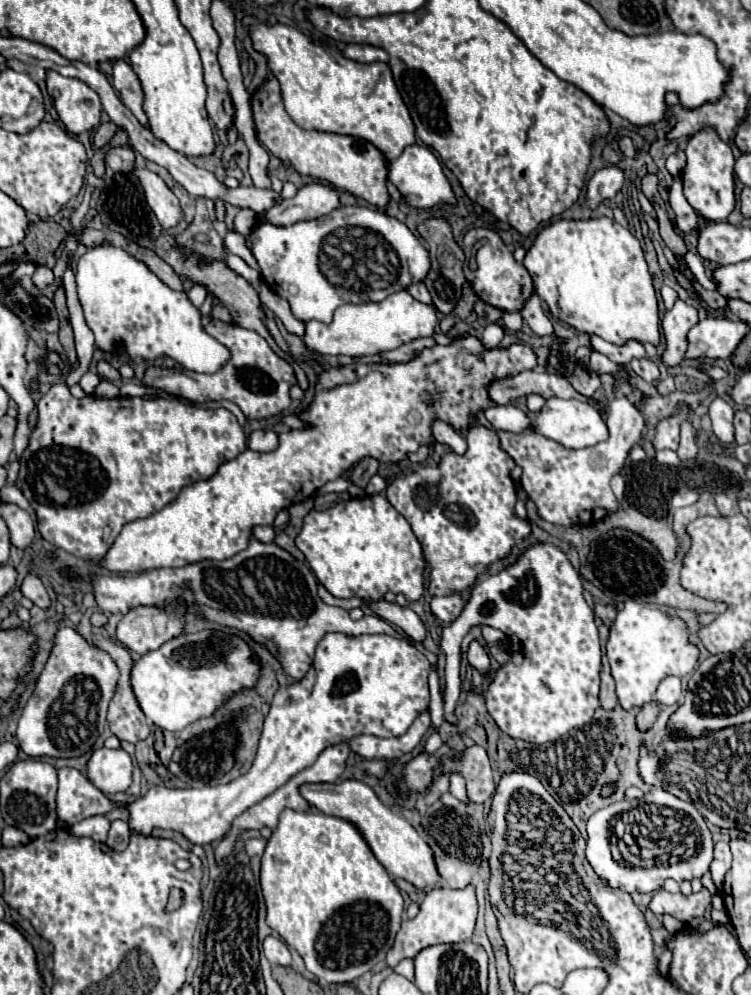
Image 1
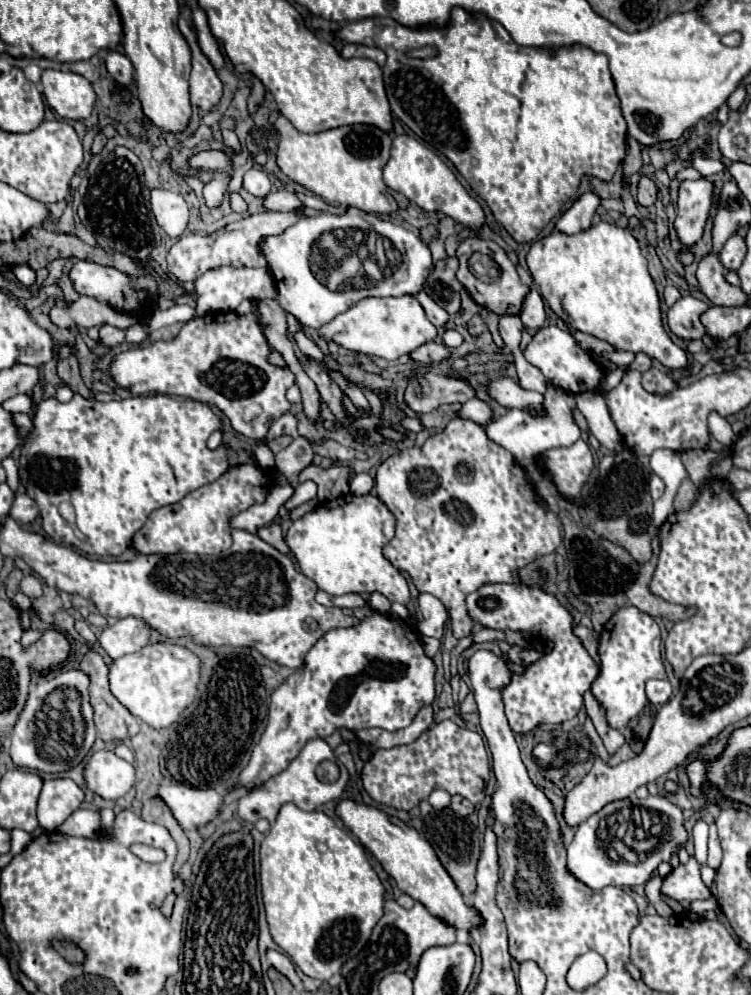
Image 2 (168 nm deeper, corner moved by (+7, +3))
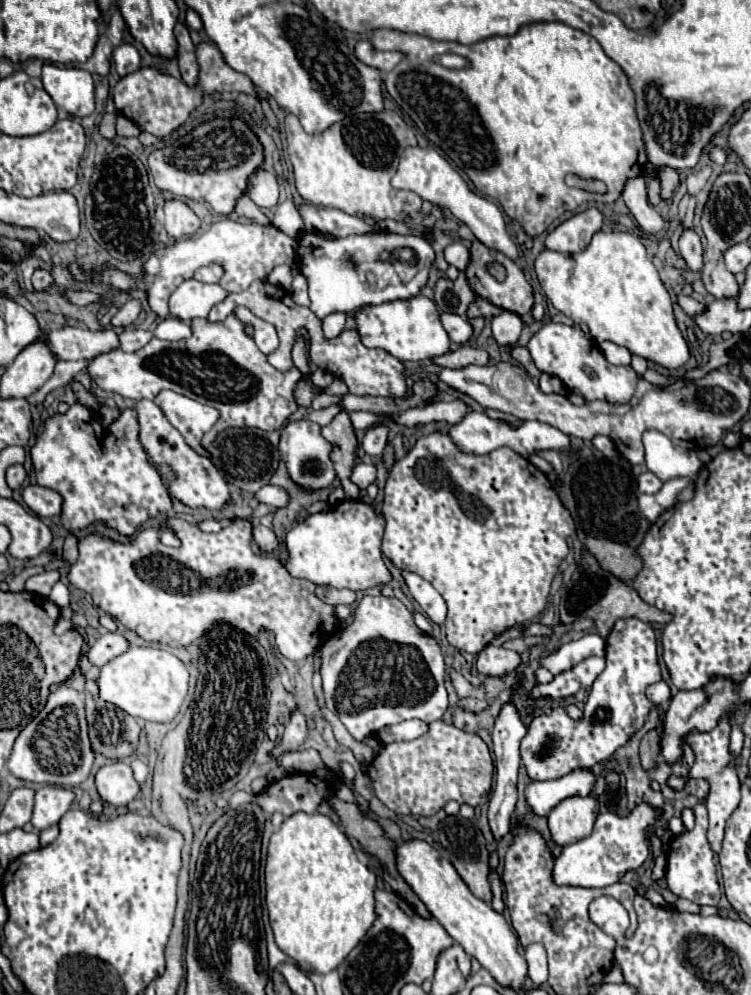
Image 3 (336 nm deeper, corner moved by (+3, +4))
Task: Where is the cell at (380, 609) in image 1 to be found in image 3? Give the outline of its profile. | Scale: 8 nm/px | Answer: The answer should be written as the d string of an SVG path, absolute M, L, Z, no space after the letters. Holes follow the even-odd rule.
M329 587L329 589L317 589L315 591L317 593L317 597L319 599L323 599L327 605L341 605L341 603L345 603L345 605L351 605L353 601L355 601L355 593L353 591L349 591L349 589L335 589L335 587Z

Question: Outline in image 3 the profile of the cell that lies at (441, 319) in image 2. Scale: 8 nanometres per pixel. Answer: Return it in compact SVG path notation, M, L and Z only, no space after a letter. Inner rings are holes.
M443 313L441 321L443 321L443 327L449 333L451 341L463 345L463 343L467 343L471 339L473 325L465 317L459 317L459 315L453 315L453 313Z

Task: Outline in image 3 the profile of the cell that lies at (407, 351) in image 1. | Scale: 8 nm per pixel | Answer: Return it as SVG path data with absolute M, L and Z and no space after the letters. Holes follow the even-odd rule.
M461 345L459 349L443 355L443 357L435 357L433 359L437 365L441 367L451 367L451 369L463 369L467 365L487 365L489 361L489 353L485 349L477 349L477 347L469 347L469 345Z

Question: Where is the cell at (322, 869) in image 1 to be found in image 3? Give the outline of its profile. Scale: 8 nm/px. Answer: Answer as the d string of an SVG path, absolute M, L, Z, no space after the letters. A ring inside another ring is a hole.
M295 813L271 835L267 865L267 911L277 947L289 955L305 973L329 973L339 967L347 953L365 937L375 921L375 875L357 859L345 833L327 815Z

